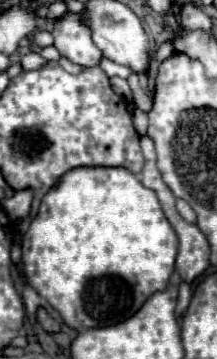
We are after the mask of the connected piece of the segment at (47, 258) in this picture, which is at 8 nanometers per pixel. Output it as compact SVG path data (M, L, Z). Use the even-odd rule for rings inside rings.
M78 167L78 169L72 169L72 171L64 173L60 177L60 181L54 185L54 189L50 189L46 193L46 197L42 199L38 217L30 223L30 229L28 229L28 233L24 235L24 241L22 241L22 261L24 261L24 273L26 273L28 283L60 313L60 317L64 319L64 323L68 327L80 331L80 327L84 327L84 329L108 327L108 325L116 325L120 321L126 321L128 317L132 317L144 305L144 301L150 295L154 295L156 291L166 289L168 279L174 271L176 247L178 247L178 237L176 237L172 225L168 223L168 219L164 217L156 193L146 189L134 173L130 173L128 169L122 169L122 167Z

